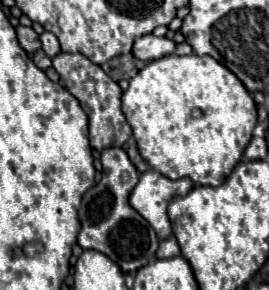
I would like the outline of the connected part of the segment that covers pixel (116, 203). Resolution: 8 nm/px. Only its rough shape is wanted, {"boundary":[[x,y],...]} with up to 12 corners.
{"boundary":[[102,152],[78,210],[78,244],[124,272],[156,260],[158,236],[130,206],[138,170]]}

